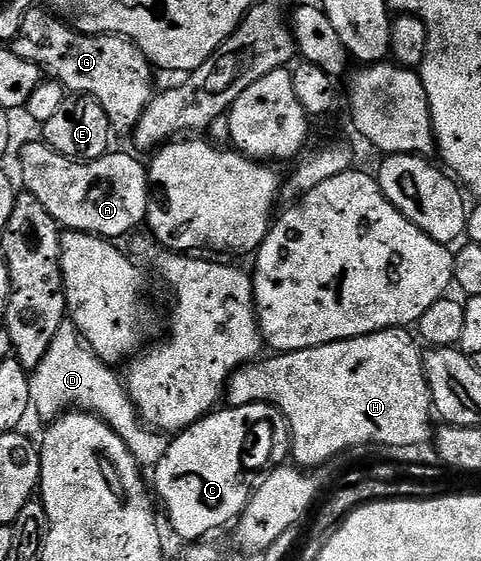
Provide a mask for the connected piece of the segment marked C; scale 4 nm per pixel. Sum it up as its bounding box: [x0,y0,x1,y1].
[153,403,291,541]

